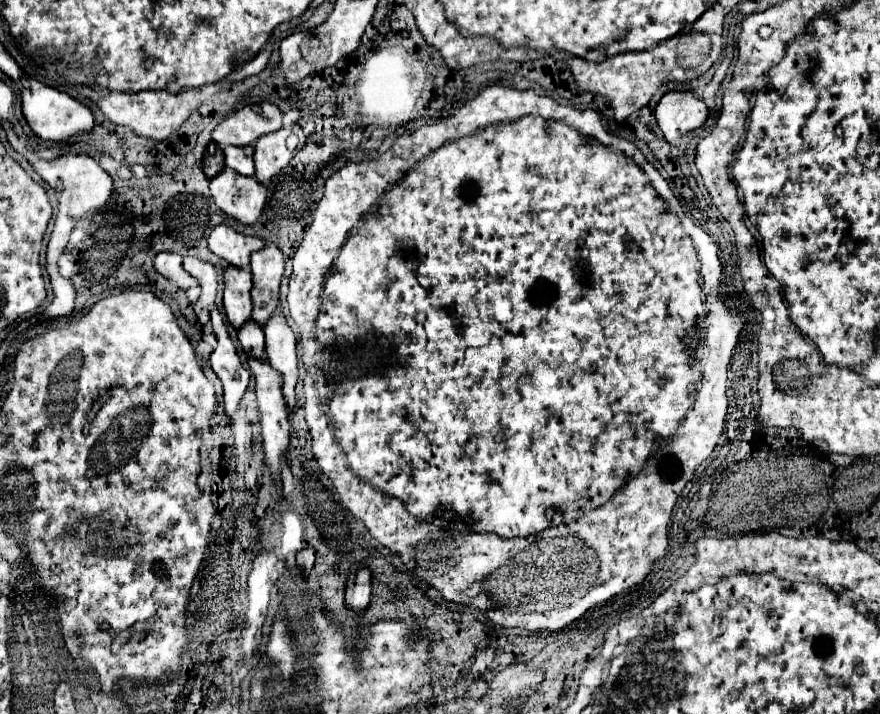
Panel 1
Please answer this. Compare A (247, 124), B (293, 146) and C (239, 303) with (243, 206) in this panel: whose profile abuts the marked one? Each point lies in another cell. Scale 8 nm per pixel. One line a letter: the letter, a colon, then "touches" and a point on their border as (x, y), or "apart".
A: apart
B: touches (258, 181)
C: apart

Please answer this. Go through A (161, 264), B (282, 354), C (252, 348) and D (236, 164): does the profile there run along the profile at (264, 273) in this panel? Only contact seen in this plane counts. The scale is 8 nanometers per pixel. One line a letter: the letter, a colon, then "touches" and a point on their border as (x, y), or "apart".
A: apart
B: touches (270, 317)
C: touches (257, 322)
D: apart

